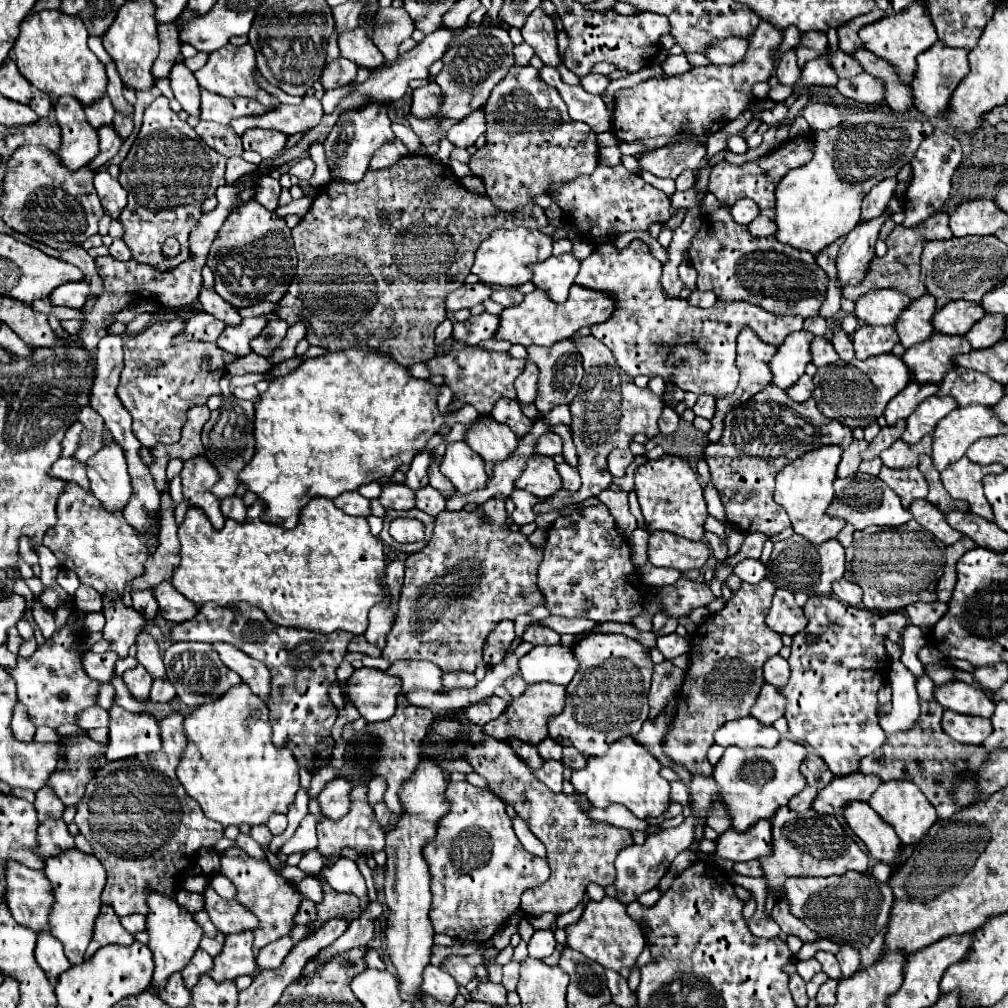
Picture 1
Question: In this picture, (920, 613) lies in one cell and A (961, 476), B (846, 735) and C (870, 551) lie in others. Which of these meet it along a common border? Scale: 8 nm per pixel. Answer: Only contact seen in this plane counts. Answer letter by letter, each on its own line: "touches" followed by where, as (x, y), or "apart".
A: apart
B: touches (906, 617)
C: touches (918, 601)

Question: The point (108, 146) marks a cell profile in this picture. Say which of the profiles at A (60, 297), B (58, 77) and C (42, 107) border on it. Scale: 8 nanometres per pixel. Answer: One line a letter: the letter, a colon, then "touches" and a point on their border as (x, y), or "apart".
A: apart
B: apart
C: apart

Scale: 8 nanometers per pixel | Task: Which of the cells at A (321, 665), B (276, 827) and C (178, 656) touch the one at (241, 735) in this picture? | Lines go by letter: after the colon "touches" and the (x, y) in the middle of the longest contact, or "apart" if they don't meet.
A: touches (273, 741)
B: touches (272, 813)
C: touches (216, 697)

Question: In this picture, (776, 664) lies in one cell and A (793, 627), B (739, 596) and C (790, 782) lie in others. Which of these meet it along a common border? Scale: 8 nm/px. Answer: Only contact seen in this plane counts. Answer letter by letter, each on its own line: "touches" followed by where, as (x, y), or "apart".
A: apart
B: touches (763, 666)
C: apart

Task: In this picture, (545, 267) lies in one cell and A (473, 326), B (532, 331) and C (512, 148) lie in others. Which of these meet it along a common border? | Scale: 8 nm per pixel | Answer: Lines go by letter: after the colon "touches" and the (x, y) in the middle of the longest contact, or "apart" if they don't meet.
A: apart
B: touches (551, 297)
C: apart

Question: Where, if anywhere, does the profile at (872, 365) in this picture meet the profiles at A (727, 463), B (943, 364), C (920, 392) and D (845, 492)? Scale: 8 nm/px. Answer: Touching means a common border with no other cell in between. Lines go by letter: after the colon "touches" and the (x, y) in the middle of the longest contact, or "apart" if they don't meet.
A: touches (828, 417)
B: touches (906, 366)
C: touches (895, 396)
D: apart

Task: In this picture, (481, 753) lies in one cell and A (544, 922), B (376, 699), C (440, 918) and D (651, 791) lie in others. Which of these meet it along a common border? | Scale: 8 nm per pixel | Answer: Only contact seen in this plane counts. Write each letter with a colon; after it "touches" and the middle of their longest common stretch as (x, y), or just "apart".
A: touches (543, 913)
B: apart
C: touches (538, 885)
D: touches (585, 797)

